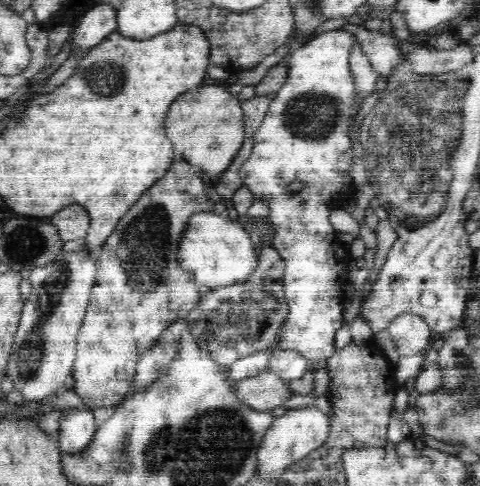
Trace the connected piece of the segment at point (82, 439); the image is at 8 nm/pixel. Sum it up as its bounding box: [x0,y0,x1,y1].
[59,410,98,455]

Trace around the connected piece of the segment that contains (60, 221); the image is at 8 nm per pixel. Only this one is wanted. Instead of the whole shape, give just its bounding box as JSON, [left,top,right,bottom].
[51,204,90,241]

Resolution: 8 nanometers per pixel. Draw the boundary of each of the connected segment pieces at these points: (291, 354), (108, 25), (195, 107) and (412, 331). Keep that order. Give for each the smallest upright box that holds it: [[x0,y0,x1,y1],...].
[[267,347,310,380],[69,7,116,58],[166,83,245,177],[388,312,432,355]]

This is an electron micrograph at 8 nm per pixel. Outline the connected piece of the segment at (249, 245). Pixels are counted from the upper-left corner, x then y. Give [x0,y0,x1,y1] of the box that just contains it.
[182,213,260,289]

